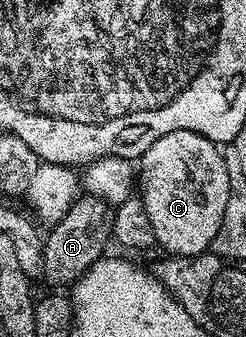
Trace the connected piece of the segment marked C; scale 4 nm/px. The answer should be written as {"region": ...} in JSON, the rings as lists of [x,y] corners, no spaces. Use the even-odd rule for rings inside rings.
{"region":[[[187,130],[168,132],[142,153],[140,159],[140,197],[144,208],[148,208],[148,220],[152,220],[154,241],[170,254],[179,254],[182,260],[196,258],[213,247],[216,232],[220,232],[220,220],[228,208],[230,185],[228,168],[222,159],[222,150],[204,136]]]}

